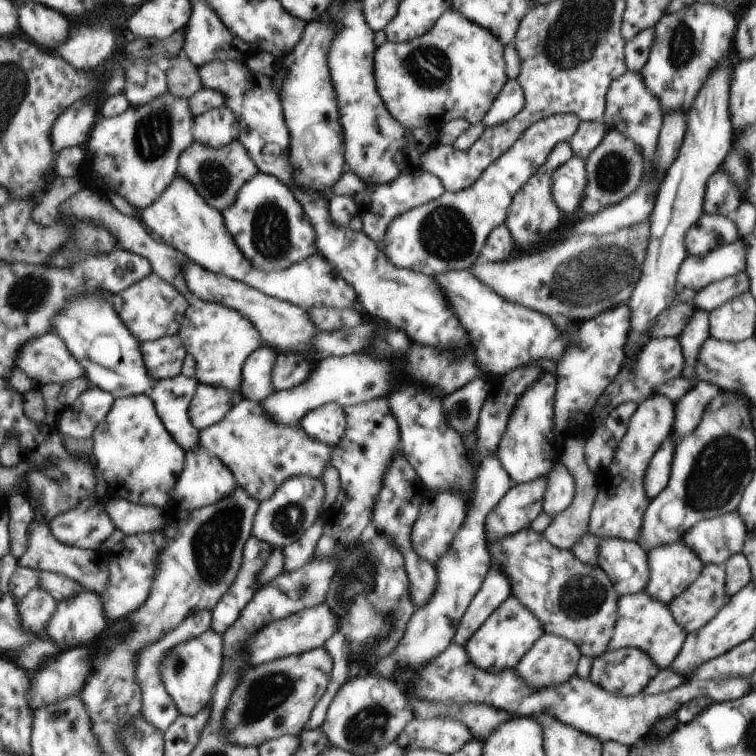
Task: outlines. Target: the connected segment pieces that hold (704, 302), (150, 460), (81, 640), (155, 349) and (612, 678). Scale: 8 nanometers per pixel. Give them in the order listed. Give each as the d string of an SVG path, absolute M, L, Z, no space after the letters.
M744 270L737 275L726 277L718 282L713 282L703 288L692 300L691 306L696 309L704 309L710 312L725 302L748 293L751 278Z
M134 395L115 399L108 416L91 437L95 466L110 486L110 498L161 508L170 500L170 488L175 487L184 468L186 453L162 424L151 398Z
M84 589L64 600L57 601L56 614L50 619L44 635L50 637L62 650L82 646L82 644L92 644L92 640L104 636L104 632L108 628L106 618L101 596Z
M178 335L155 341L142 341L139 345L144 366L154 379L177 377L181 373L187 350Z
M636 647L606 650L595 657L589 679L605 691L631 697L642 693L659 673L659 666Z

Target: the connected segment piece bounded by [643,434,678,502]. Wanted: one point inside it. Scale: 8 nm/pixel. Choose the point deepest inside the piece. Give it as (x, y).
(657, 476)

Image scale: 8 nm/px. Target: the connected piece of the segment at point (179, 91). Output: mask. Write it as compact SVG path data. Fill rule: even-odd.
M183 54L172 58L171 66L166 74L168 92L175 97L188 101L203 87L196 66Z

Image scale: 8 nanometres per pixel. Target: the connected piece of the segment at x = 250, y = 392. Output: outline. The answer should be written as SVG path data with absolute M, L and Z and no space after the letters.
M262 344L245 360L240 388L244 398L260 402L275 391L271 372L277 356L275 349Z

